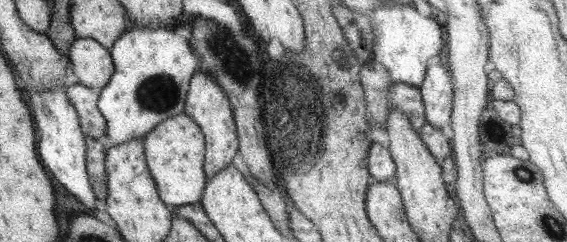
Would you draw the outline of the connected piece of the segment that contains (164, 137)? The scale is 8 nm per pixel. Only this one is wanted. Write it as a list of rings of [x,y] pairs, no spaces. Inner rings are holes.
[[[182,113],[158,123],[144,137],[146,165],[156,183],[163,204],[170,208],[201,203],[206,186],[204,173],[205,140],[200,125]]]

